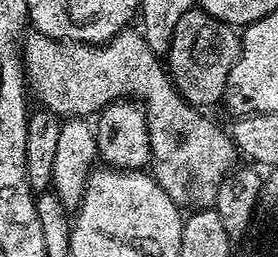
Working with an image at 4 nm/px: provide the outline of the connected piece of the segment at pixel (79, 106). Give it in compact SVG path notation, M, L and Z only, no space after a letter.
M138 29L123 30L101 46L86 46L83 42L64 42L58 38L47 38L41 33L36 33L34 37L28 37L23 43L23 70L27 73L30 93L34 101L35 98L39 101L36 103L42 109L58 114L60 119L66 120L72 116L98 115L106 110L110 102L134 100L142 104L147 111L147 127L151 141L150 165L155 166L155 183L165 188L167 195L180 208L194 212L214 207L219 185L232 169L231 161L237 158L235 142L224 127L222 130L217 123L210 122L203 115L206 113L200 112L196 107L190 106L184 98L179 97L179 92L175 89L160 57L149 48Z

